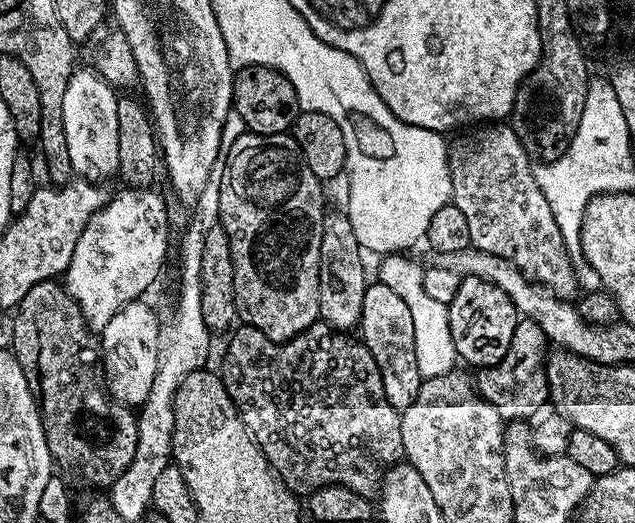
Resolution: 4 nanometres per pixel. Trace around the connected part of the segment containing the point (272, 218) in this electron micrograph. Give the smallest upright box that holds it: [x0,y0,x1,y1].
[217,130,328,342]

